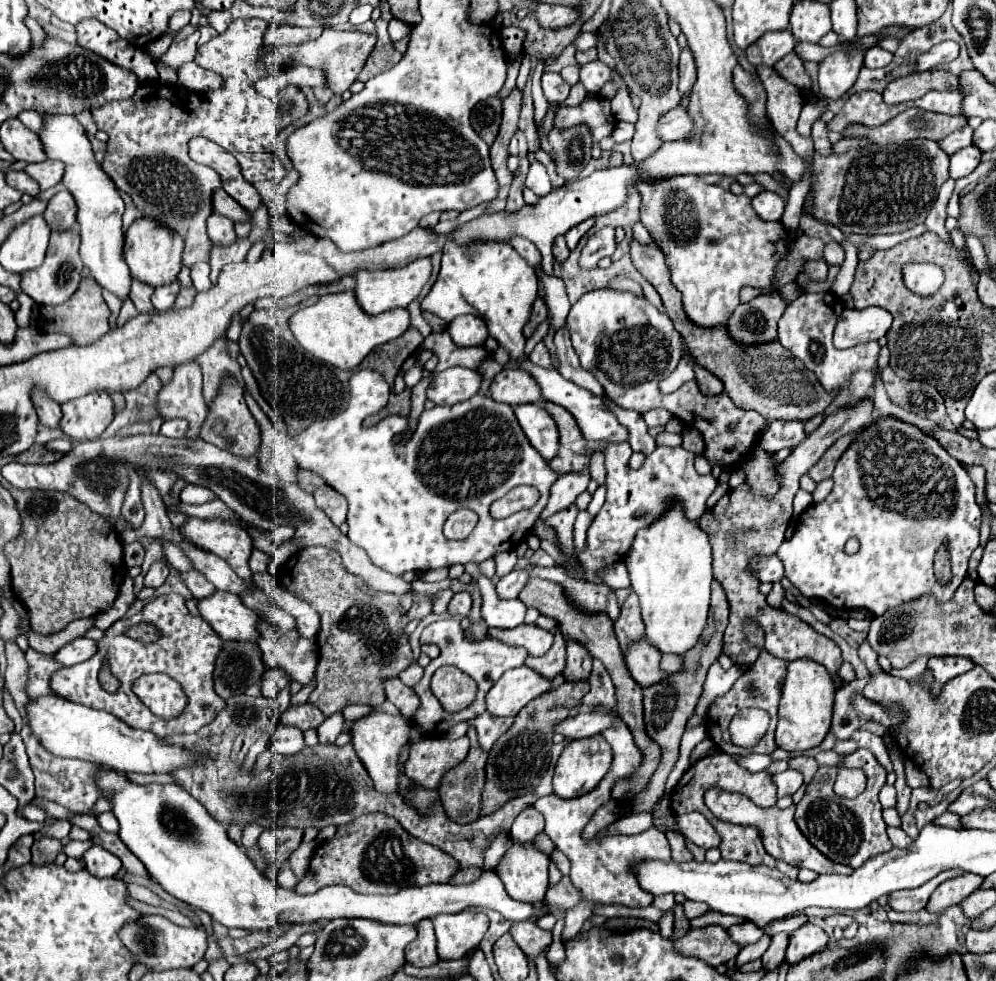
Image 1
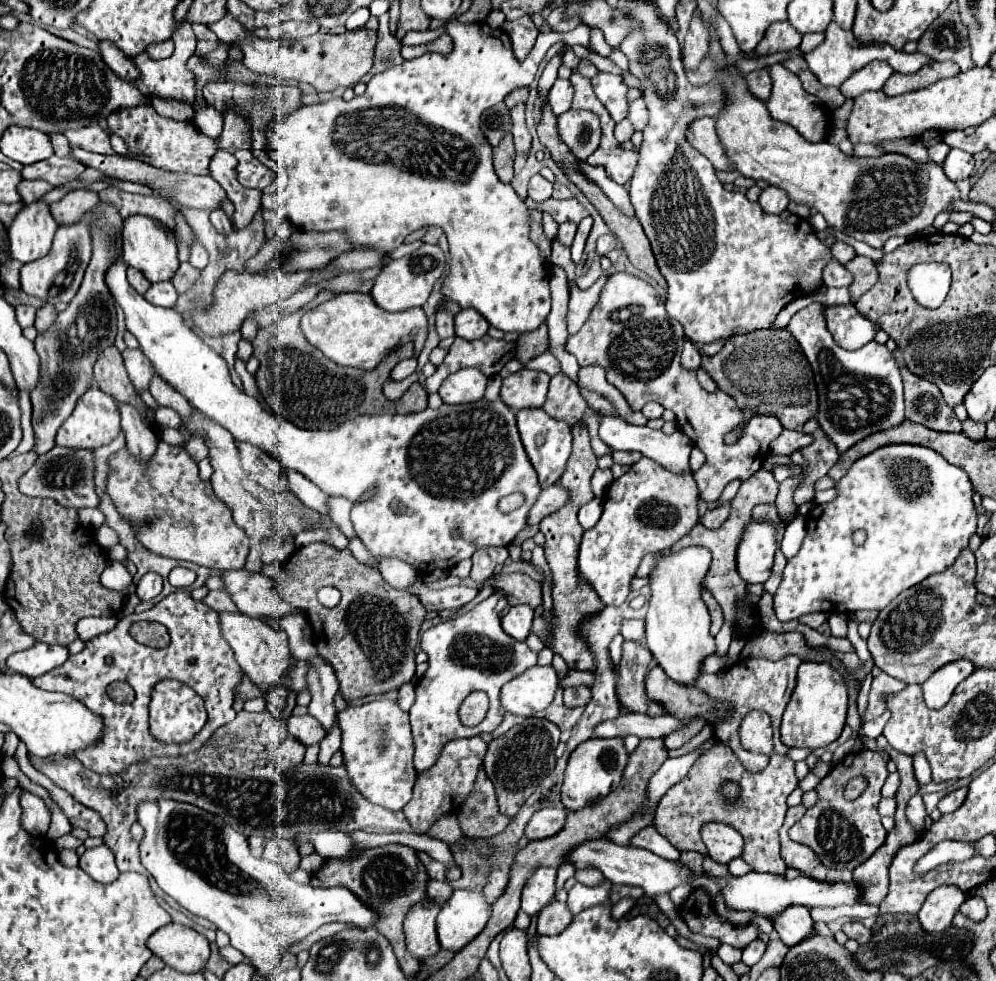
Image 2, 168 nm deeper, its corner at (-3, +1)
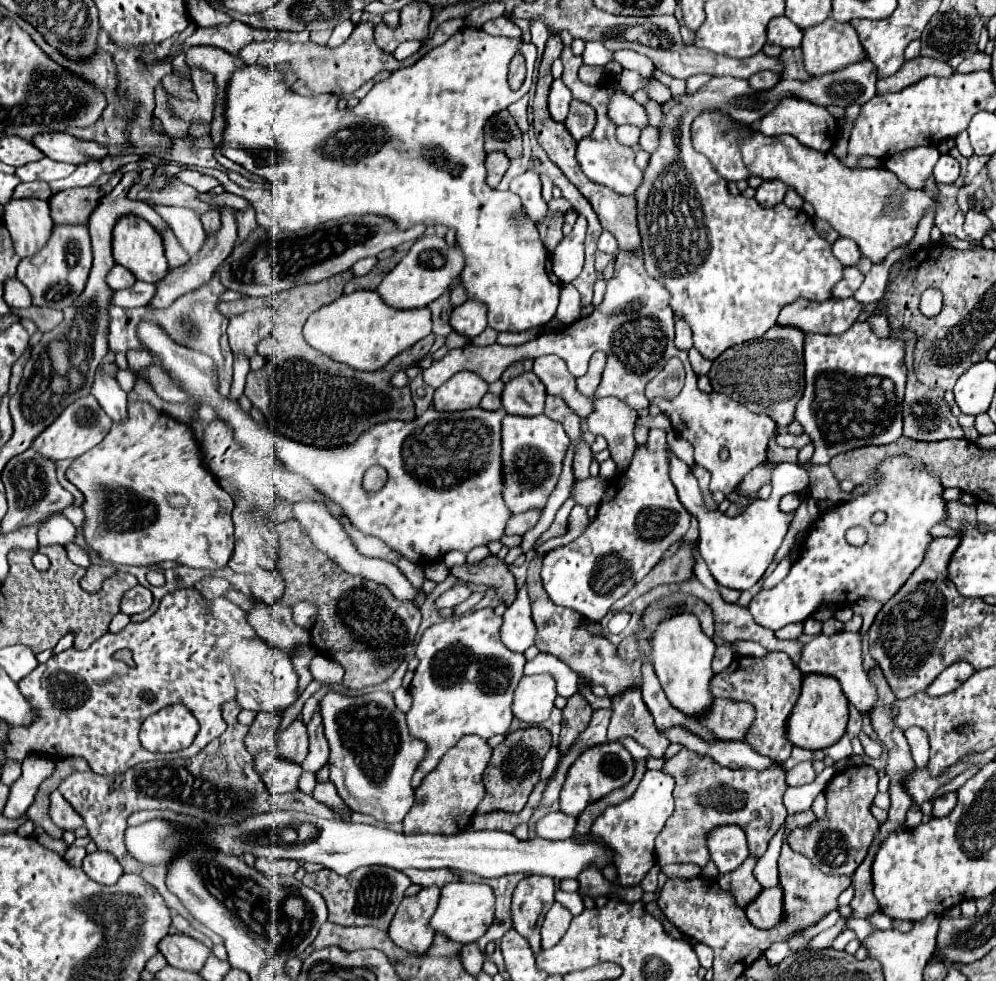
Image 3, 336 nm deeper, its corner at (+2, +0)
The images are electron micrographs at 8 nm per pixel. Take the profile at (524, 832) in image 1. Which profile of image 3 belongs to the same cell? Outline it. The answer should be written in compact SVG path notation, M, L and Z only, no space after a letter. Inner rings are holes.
M559 810L559 812L549 812L547 816L543 816L539 824L535 826L535 832L537 836L547 840L567 840L573 836L573 828L575 828L575 818Z

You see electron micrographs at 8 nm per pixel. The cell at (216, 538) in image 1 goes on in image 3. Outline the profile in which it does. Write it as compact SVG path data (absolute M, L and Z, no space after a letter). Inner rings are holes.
M131 402L129 404L129 418L125 424L113 424L111 432L105 436L105 440L101 444L97 444L93 450L85 452L83 456L79 456L73 466L67 472L67 478L85 494L85 538L89 542L89 548L99 552L99 556L103 560L109 560L113 564L135 564L135 566L149 566L155 562L163 562L163 560L173 560L177 564L183 566L191 566L191 568L207 568L207 570L221 570L227 566L229 558L233 556L235 550L235 536L233 536L233 520L231 520L231 512L233 512L233 500L231 496L217 484L217 480L213 478L211 472L207 472L207 468L203 466L203 456L201 456L201 446L195 440L193 432L189 426L177 422L171 416L165 416L163 412L157 412L151 404L147 402Z

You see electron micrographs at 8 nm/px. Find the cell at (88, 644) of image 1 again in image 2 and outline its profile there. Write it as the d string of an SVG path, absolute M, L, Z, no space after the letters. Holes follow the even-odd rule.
M34 643L28 649L22 649L18 653L8 655L6 667L12 671L26 675L30 679L44 675L64 663L68 659L68 651L62 645L46 645L46 643Z

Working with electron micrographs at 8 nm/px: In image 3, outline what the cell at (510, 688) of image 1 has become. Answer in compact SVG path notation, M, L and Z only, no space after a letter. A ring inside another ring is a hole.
M549 674L523 676L513 698L513 714L527 724L541 724L549 718L555 700L555 680Z

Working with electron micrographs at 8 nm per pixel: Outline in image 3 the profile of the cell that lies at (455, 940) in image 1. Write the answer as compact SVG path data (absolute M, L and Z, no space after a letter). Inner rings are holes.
M449 882L441 888L441 900L437 912L431 916L431 928L439 934L449 936L453 942L469 944L477 942L493 924L495 916L495 896L487 884L465 884Z

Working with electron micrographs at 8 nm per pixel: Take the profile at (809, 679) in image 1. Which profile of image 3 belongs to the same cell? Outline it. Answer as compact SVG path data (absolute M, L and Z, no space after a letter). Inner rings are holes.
M807 674L803 678L801 696L787 722L787 738L793 746L807 750L821 750L835 744L843 734L849 720L849 702L843 696L839 680L825 674Z

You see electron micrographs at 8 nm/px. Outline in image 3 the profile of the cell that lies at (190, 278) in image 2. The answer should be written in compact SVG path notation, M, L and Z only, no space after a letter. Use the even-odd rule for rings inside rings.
M167 230L167 232L161 232L161 236L163 236L163 242L165 242L165 256L167 256L167 260L169 260L169 266L171 266L171 268L177 268L177 266L187 264L189 258L187 258L187 254L181 250L181 246L179 246L177 238L173 236L173 232Z

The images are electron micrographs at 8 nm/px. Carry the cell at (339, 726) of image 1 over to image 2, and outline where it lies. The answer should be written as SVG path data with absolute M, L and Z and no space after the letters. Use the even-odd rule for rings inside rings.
M334 727L326 737L324 741L320 743L320 753L318 753L318 763L320 765L326 765L330 761L330 757L340 749L340 729Z

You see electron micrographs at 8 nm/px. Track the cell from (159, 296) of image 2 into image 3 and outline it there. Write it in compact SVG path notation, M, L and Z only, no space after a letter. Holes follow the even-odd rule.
M137 282L133 288L117 290L111 304L123 306L123 308L135 308L135 306L147 306L155 296L155 284L149 282Z

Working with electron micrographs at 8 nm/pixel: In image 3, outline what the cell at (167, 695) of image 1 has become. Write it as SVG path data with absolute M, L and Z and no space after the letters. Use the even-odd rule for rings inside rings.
M171 704L151 714L139 732L139 740L149 752L177 752L193 744L199 722L183 704Z

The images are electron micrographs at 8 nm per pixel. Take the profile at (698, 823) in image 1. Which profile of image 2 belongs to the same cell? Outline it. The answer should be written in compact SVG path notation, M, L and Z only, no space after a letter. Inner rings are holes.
M706 823L702 827L702 841L708 847L708 855L716 863L728 865L732 859L740 857L744 851L742 835L724 823Z

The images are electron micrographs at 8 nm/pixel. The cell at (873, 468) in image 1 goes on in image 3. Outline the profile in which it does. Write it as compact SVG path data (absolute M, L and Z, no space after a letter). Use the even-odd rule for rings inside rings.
M889 456L887 460L879 462L875 472L863 482L857 484L853 490L853 498L847 502L841 502L829 510L823 510L821 516L811 524L805 542L801 544L799 558L791 566L791 572L771 590L761 590L749 604L749 612L753 614L755 622L779 630L791 622L805 622L813 612L817 612L825 604L833 604L835 608L847 608L857 604L861 598L873 598L881 604L885 604L919 568L923 562L923 556L933 540L931 528L937 524L945 524L947 520L947 502L943 500L943 486L939 484L939 476L931 476L927 468L919 468L919 464L911 464L907 456ZM883 510L887 514L887 520L883 526L871 524L871 514ZM851 526L863 526L869 534L867 542L863 546L851 546L845 540L845 532Z

